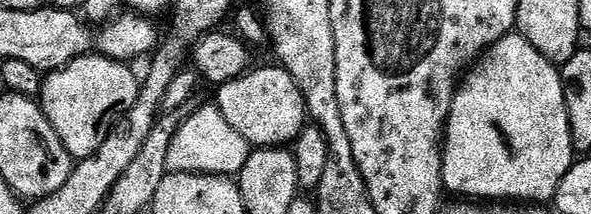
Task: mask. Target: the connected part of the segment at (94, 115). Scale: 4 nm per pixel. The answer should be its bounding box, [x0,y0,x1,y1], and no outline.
[39,52,141,160]

